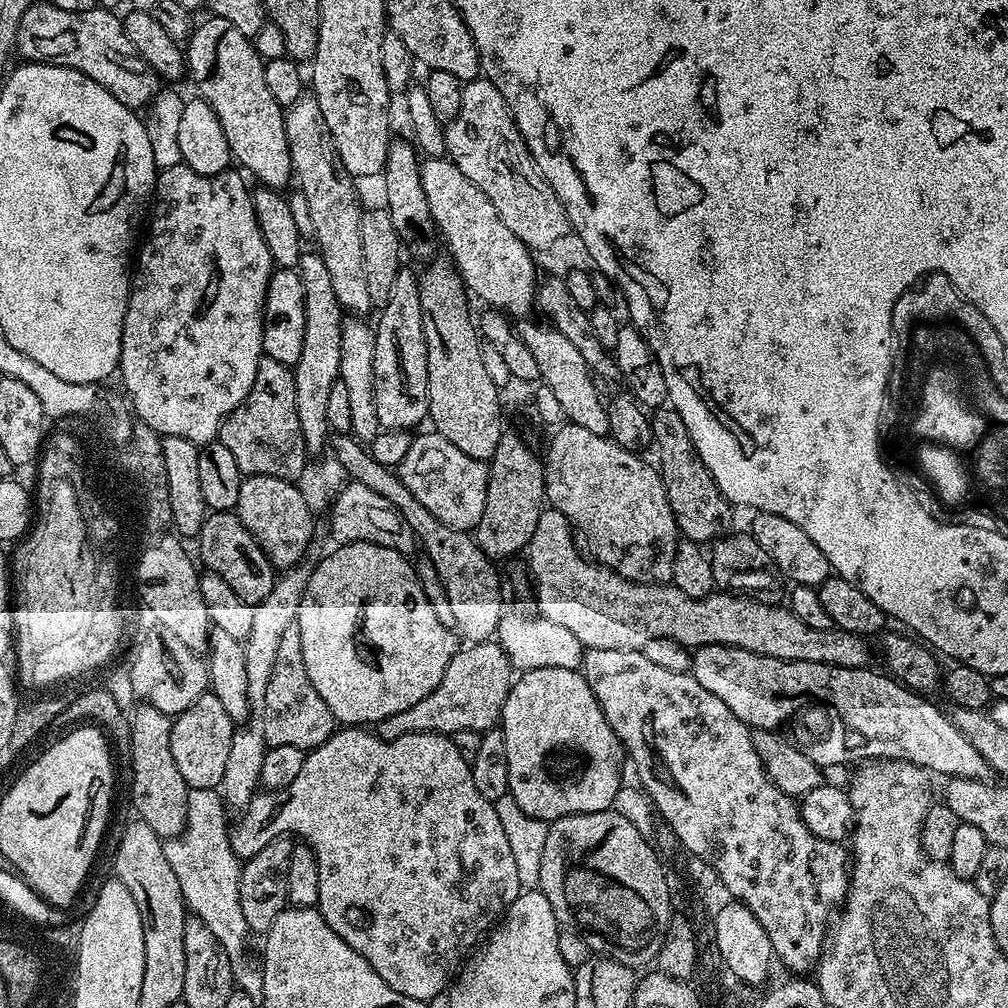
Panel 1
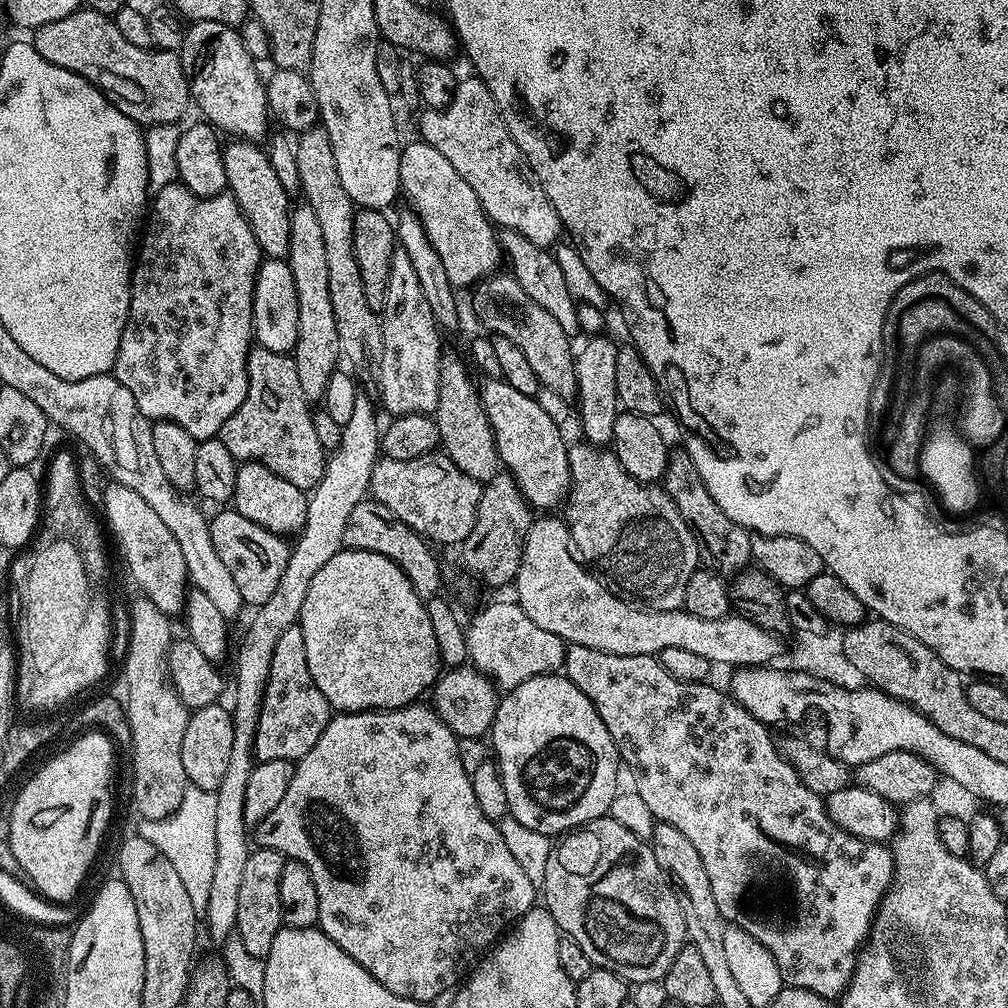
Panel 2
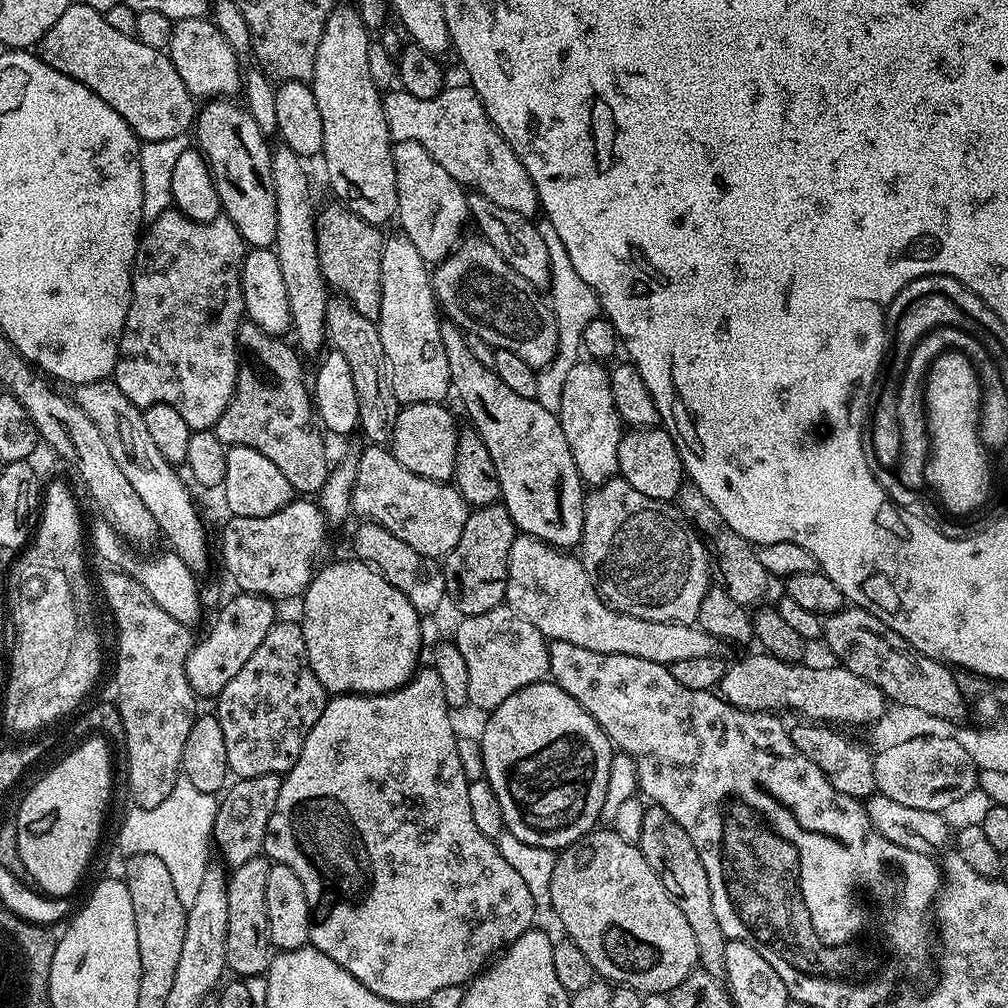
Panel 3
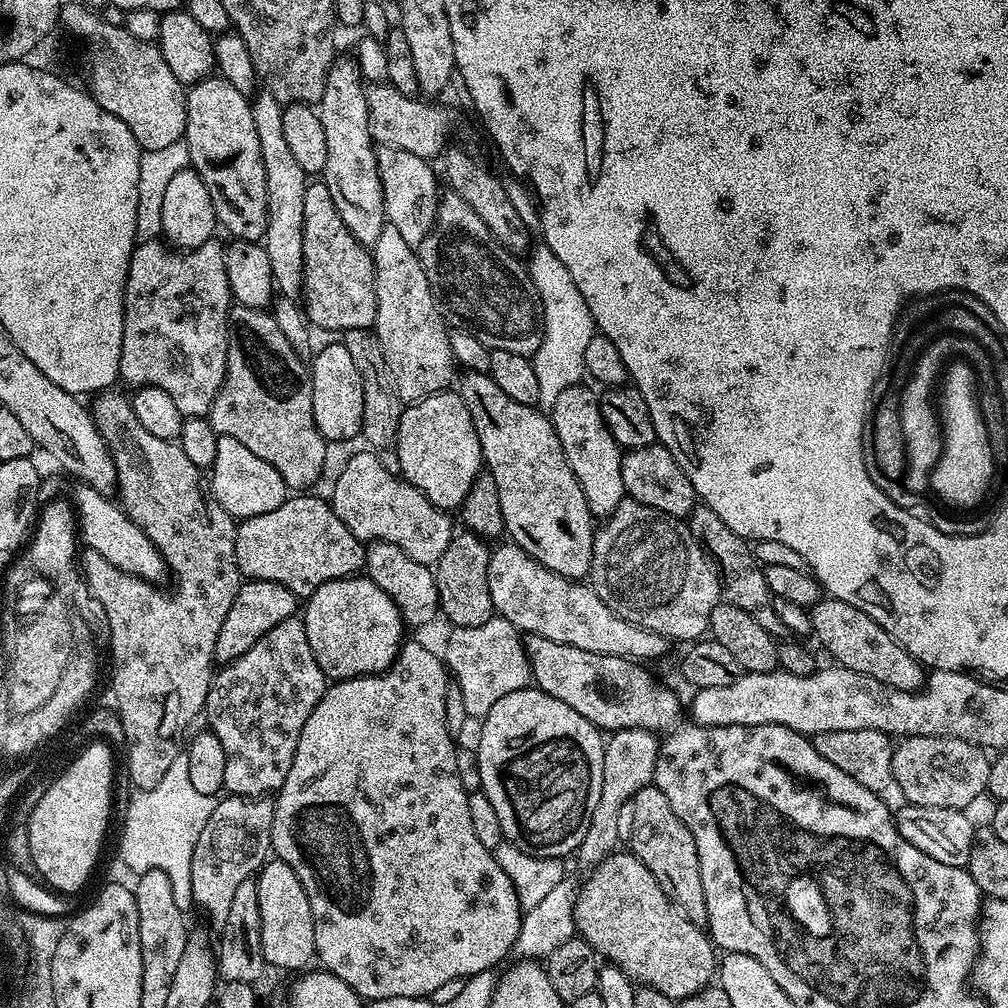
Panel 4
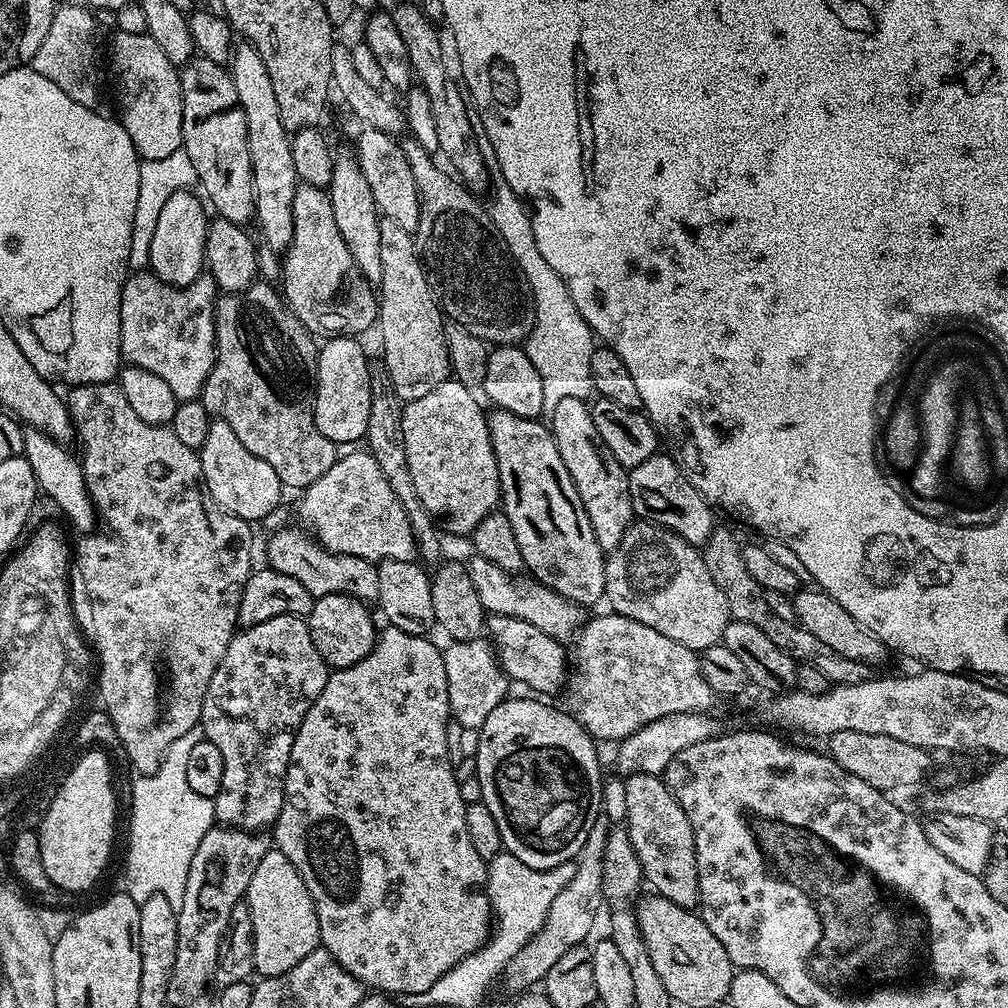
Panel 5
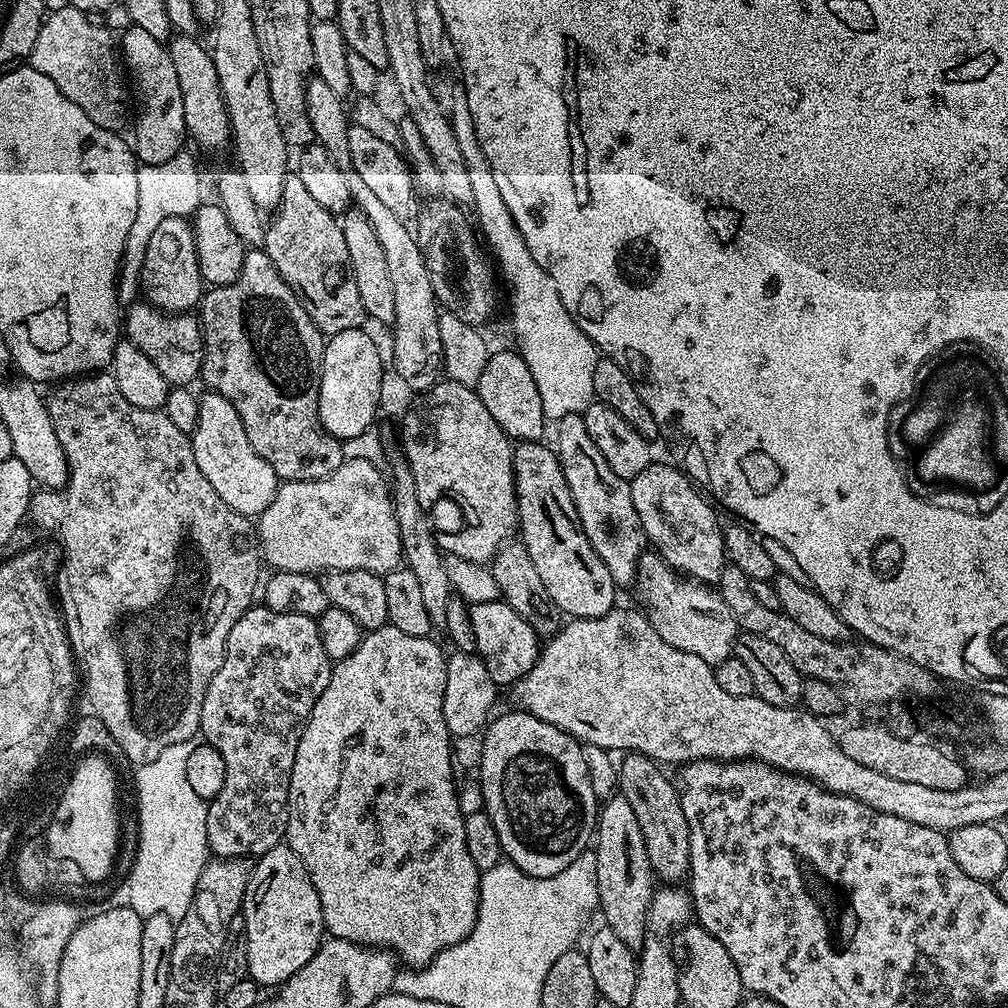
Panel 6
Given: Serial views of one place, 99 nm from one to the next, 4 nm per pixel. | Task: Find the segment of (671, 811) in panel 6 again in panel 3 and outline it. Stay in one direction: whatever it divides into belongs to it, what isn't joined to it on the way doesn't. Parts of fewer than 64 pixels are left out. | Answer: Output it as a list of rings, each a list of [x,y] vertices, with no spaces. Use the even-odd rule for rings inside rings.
[[[648,806],[644,810],[638,846],[642,850],[642,858],[650,862],[650,870],[658,874],[658,882],[662,882],[662,886],[666,886],[668,893],[675,898],[678,910],[682,910],[690,930],[694,930],[699,967],[709,972],[714,979],[723,981],[729,939],[722,934],[722,926],[718,926],[718,918],[714,914],[714,898],[710,894],[710,878],[706,878],[706,866],[702,866],[702,858],[698,858],[698,850],[694,850],[690,834],[686,834],[686,830],[682,830],[682,826],[678,826],[678,822],[666,814],[666,810]]]

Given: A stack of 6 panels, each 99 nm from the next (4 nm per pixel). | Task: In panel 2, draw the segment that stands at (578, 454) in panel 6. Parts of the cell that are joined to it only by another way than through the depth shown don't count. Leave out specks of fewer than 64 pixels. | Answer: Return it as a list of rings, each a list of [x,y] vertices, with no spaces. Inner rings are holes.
[[[592,334],[581,346],[580,352],[575,353],[576,361],[576,398],[575,407],[580,407],[580,428],[584,431],[583,439],[587,443],[597,446],[611,445],[614,434],[614,422],[618,415],[618,401],[616,398],[616,387],[618,386],[618,344],[608,337],[608,334]]]

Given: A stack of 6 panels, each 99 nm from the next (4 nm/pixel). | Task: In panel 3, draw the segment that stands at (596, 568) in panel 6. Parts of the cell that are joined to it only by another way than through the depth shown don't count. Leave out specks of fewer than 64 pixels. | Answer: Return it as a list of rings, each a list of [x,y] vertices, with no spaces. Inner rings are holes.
[[[445,319],[441,323],[440,333],[442,346],[446,349],[446,366],[450,366],[451,391],[460,399],[472,423],[469,425],[482,438],[486,450],[490,450],[490,459],[494,461],[494,470],[498,474],[500,500],[510,514],[517,533],[538,538],[551,548],[575,549],[582,538],[586,485],[578,474],[578,466],[574,466],[574,454],[570,454],[566,434],[562,434],[559,415],[548,412],[546,406],[537,400],[522,398],[522,394],[514,394],[514,390],[509,390],[492,367],[482,366],[482,362],[474,358],[465,329],[459,328],[452,320]]]

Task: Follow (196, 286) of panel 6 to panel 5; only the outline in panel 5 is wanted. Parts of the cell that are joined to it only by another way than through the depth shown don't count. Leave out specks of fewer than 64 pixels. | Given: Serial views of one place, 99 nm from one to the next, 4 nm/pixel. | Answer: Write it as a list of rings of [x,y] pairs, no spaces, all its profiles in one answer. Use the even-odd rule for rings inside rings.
[[[185,190],[170,194],[170,199],[162,205],[158,223],[154,226],[154,238],[150,241],[148,268],[163,284],[173,284],[179,288],[185,288],[197,280],[206,268],[204,251],[210,216],[205,201],[194,193],[195,191]]]

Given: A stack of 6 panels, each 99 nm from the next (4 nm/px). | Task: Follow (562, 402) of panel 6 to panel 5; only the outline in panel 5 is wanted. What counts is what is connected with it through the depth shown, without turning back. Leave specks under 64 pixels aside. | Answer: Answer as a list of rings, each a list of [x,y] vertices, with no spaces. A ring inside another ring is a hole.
[[[471,106],[466,110],[466,115],[470,118],[470,130],[474,130],[476,135],[476,145],[482,154],[484,164],[488,167],[490,176],[490,197],[492,201],[487,201],[486,211],[492,220],[493,226],[500,234],[503,247],[506,249],[512,261],[515,262],[517,270],[524,276],[528,289],[532,291],[532,301],[536,307],[536,317],[534,326],[530,330],[526,341],[526,351],[530,362],[534,362],[534,370],[542,377],[542,398],[544,399],[545,413],[551,414],[554,406],[565,398],[578,398],[579,400],[588,400],[593,395],[592,379],[590,378],[590,358],[594,347],[594,333],[586,318],[578,314],[578,306],[574,306],[574,298],[570,298],[570,290],[566,290],[566,282],[546,263],[546,258],[538,254],[538,246],[534,242],[534,226],[532,225],[531,215],[521,197],[510,190],[510,182],[502,178],[500,167],[498,166],[498,154],[494,154],[494,146],[490,143],[490,138],[486,136],[486,126],[482,126],[482,118],[478,110]]]

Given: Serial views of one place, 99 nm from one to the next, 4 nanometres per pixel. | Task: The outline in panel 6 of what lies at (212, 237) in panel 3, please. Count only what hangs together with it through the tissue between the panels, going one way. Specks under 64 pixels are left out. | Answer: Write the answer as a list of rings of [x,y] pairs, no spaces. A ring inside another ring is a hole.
[[[137,302],[127,305],[122,316],[122,332],[154,366],[158,366],[162,378],[170,386],[188,386],[200,375],[204,361],[204,335],[200,329],[199,319],[192,314],[169,314],[161,312],[153,304]]]

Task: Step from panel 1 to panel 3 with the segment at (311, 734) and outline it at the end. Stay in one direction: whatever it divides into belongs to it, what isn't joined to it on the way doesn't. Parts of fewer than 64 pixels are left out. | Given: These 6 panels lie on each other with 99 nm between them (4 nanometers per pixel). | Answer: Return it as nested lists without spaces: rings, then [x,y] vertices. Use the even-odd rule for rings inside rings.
[[[295,619],[283,620],[272,625],[266,638],[262,638],[262,646],[250,654],[250,662],[246,662],[246,666],[242,666],[242,670],[238,670],[230,682],[226,682],[214,700],[214,715],[218,726],[222,726],[222,735],[226,737],[228,771],[242,780],[258,778],[262,774],[287,774],[294,762],[298,762],[298,754],[302,754],[302,746],[306,746],[306,734],[314,730],[314,722],[322,718],[322,710],[330,699],[314,670],[310,670],[306,638],[299,623]]]

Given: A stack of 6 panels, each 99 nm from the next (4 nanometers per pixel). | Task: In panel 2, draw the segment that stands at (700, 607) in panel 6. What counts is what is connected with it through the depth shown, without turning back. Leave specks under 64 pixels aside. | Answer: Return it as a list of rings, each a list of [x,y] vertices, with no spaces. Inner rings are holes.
[[[587,442],[579,443],[573,443],[568,450],[570,487],[566,493],[566,531],[579,559],[591,565],[595,575],[620,599],[653,612],[681,611],[686,598],[686,582],[701,567],[702,549],[695,532],[682,518],[682,514],[678,514],[678,506],[674,506],[670,494],[666,494],[663,487],[643,484],[626,474],[615,451]]]

